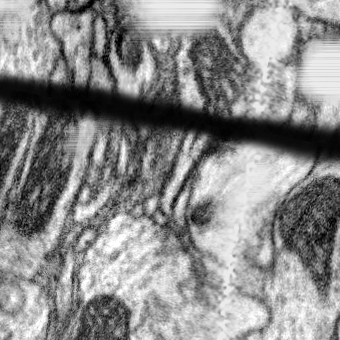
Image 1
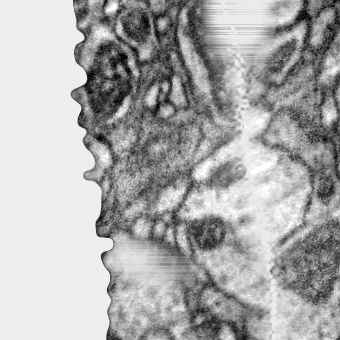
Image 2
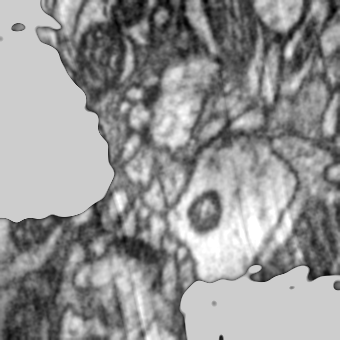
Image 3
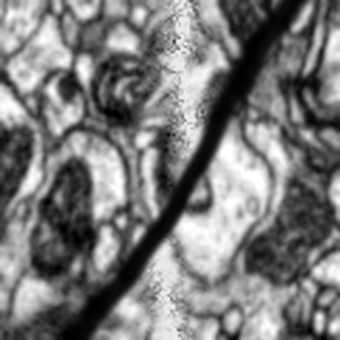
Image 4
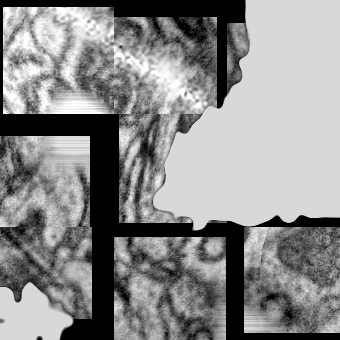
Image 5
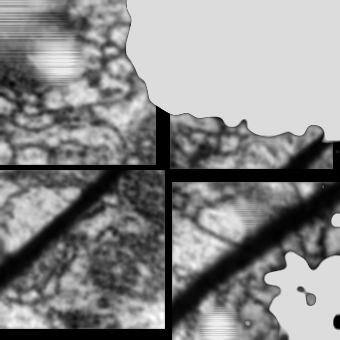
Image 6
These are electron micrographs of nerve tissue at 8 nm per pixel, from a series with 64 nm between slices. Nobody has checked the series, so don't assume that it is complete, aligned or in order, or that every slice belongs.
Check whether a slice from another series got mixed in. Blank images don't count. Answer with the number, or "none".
6

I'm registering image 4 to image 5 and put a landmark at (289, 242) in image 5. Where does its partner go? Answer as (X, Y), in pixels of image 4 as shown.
(251, 243)

